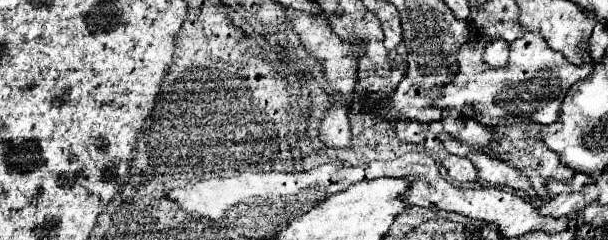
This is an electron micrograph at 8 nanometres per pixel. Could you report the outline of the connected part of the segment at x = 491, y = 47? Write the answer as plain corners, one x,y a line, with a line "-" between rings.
495,39
493,43
487,45
483,57
485,57
485,63
489,63
491,67
503,67
503,65
507,65
509,43
503,41
503,39

